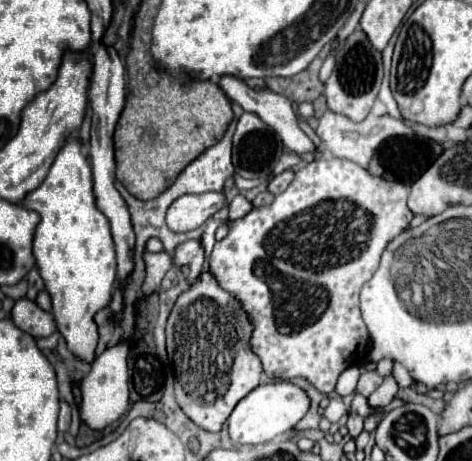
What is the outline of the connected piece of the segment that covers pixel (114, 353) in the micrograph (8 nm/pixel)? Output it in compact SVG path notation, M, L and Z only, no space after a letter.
M119 340L119 344L107 348L101 356L97 356L97 360L91 364L91 372L81 380L79 416L81 416L81 422L91 430L103 430L127 412L127 406L129 406L127 356L129 356L129 344L127 340Z

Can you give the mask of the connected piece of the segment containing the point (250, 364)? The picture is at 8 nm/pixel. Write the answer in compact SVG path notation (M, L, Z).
M211 270L201 272L199 280L177 298L167 320L167 354L175 370L175 398L181 410L197 426L209 432L219 432L233 408L237 406L237 402L245 398L255 386L259 386L263 366L259 356L251 350L251 334L253 322L249 314L243 310L241 302L233 294L219 286Z

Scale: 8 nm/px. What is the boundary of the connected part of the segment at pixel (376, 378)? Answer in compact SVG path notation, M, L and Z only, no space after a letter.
M363 372L359 378L359 384L357 384L357 392L363 396L369 396L381 382L383 382L383 378L377 372Z

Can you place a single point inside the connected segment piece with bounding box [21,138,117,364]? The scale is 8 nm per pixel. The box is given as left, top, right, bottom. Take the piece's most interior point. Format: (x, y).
(73, 247)

